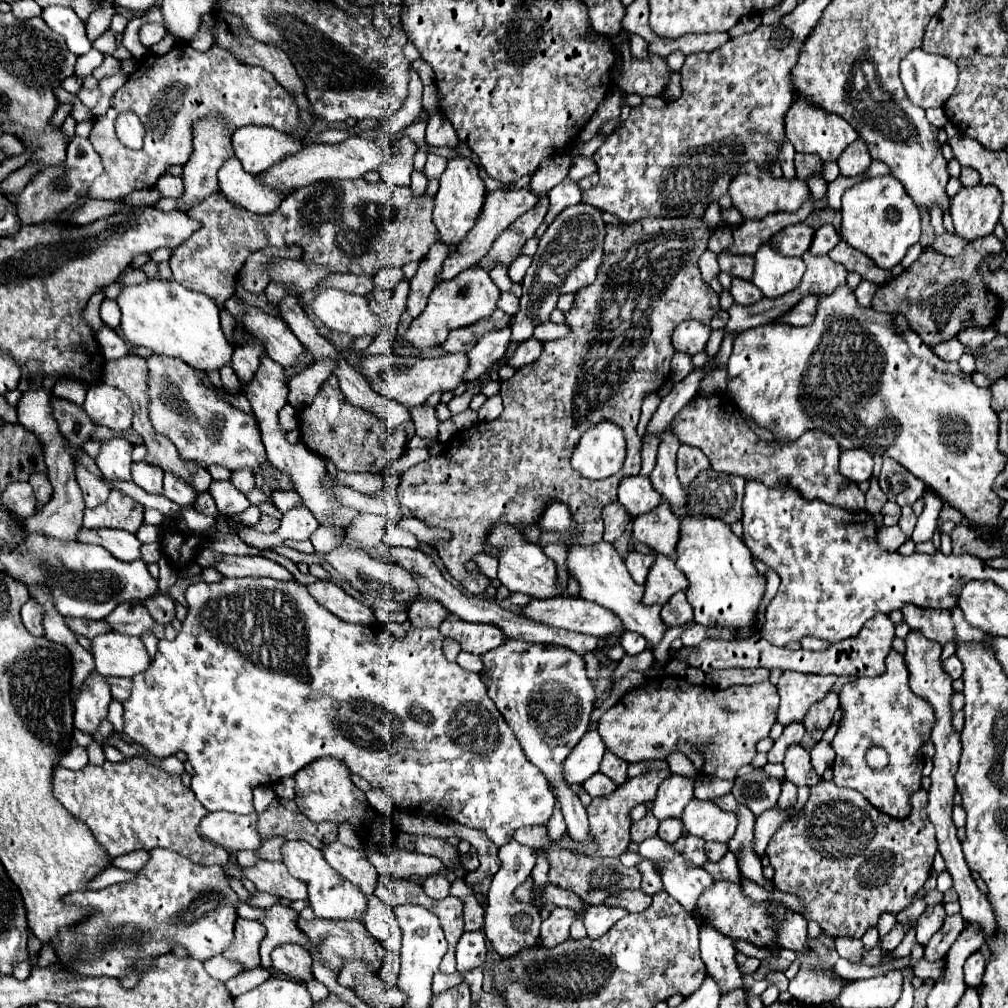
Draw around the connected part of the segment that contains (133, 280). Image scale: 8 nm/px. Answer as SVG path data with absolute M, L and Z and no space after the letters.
M131 267L122 272L119 278L121 278L124 285L139 284L147 280L146 274L141 269L133 269Z

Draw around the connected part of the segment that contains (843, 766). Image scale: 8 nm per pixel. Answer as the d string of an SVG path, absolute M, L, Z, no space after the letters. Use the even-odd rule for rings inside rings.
M891 650L885 664L887 670L883 676L857 678L851 684L845 684L839 692L843 720L837 736L831 742L837 752L833 762L833 782L837 786L861 792L877 810L903 820L911 812L911 794L921 790L921 746L931 736L935 710L929 702L911 692L909 672L899 652ZM873 746L883 746L889 754L889 764L881 770L873 770L865 762L865 752Z

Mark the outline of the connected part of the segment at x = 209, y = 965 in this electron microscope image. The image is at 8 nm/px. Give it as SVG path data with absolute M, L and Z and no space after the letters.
M219 954L219 956L213 956L211 960L207 960L207 962L205 962L205 970L207 970L215 980L221 980L221 982L225 982L225 980L237 976L239 972L243 972L243 970L241 970L241 964L231 962L231 960L223 958L221 954Z

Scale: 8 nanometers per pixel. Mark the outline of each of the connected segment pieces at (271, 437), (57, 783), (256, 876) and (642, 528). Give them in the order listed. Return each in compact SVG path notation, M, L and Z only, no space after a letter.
M261 354L261 366L253 378L251 384L245 386L243 394L247 396L249 404L251 404L251 410L259 422L259 428L261 428L261 440L265 444L265 450L267 450L267 458L269 462L277 468L277 470L285 470L287 474L291 474L293 482L295 482L295 488L297 488L297 494L303 498L305 506L315 514L317 520L323 520L323 524L331 524L331 522L325 522L329 516L331 516L331 510L339 508L339 504L329 496L325 494L325 490L321 490L321 476L325 474L325 464L323 464L323 458L319 458L319 454L311 452L305 444L291 444L285 440L287 432L281 428L279 424L279 418L277 418L277 412L287 404L287 378L285 378L285 368L277 362L273 362L267 354Z
M131 758L119 764L105 760L101 766L87 764L83 770L55 768L53 794L67 808L67 812L89 826L97 842L111 856L123 856L135 850L167 848L195 864L225 866L229 854L205 840L197 826L207 810L197 802L195 794L181 784L179 776L151 768L143 758Z
M259 860L255 866L245 868L243 876L249 878L257 890L285 900L307 900L305 882L293 878L283 862Z
M661 502L655 510L633 520L633 538L649 546L655 554L671 556L679 540L679 518Z

